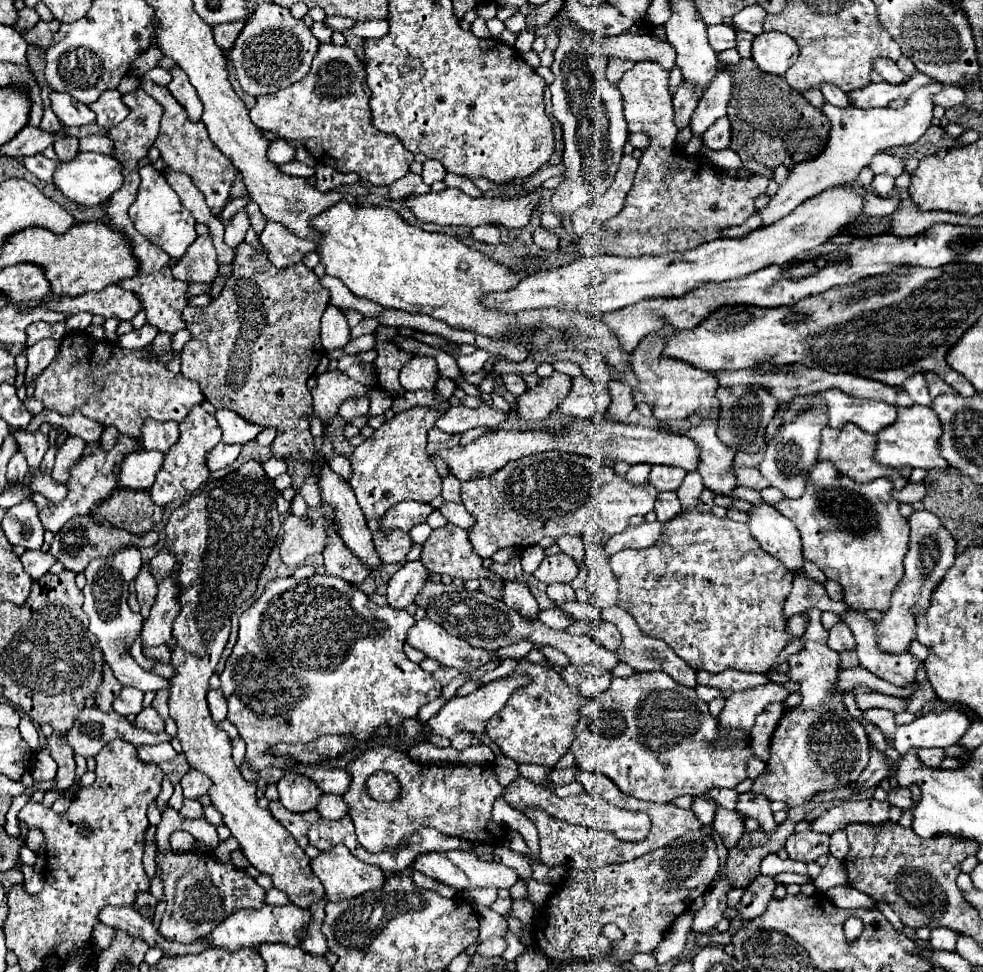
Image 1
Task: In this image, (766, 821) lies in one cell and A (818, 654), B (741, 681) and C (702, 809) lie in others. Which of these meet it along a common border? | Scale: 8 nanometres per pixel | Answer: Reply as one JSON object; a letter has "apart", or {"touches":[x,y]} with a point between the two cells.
{"A":{"touches":[762,794]},"B":"apart","C":"apart"}

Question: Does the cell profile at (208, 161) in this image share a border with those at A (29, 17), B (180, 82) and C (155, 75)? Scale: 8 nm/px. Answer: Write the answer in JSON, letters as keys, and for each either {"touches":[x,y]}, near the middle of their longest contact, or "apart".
{"A":"apart","B":{"touches":[181,105]},"C":{"touches":[154,82]}}

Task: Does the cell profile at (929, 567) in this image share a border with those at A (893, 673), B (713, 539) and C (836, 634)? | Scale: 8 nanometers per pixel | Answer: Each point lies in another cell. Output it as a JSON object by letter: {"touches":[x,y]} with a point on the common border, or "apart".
{"A":{"touches":[878,643]},"B":"apart","C":"apart"}

